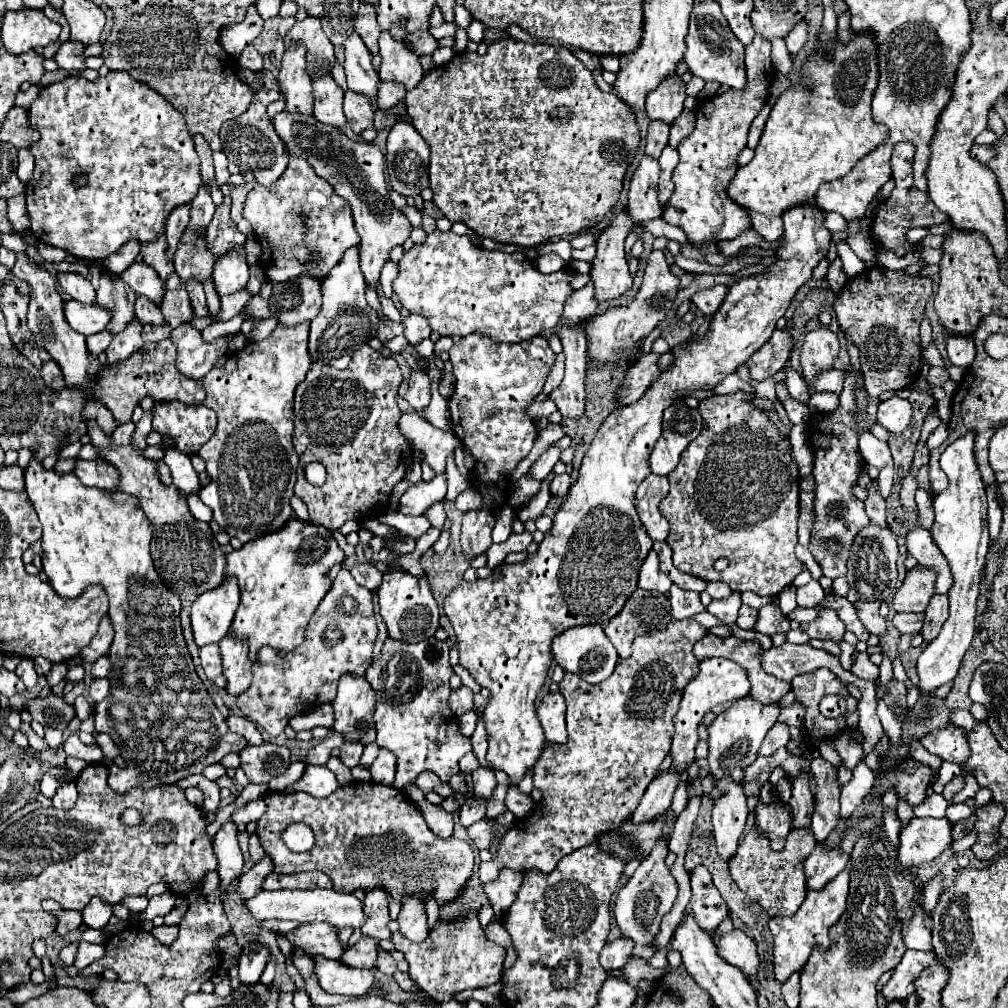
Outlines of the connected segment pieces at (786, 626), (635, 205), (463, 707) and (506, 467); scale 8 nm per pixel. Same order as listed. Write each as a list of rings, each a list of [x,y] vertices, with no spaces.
[[[768,603],[760,609],[760,615],[758,615],[758,621],[756,621],[753,630],[766,635],[788,633],[788,631],[790,631],[790,621],[782,615],[780,607]]]
[[[648,155],[640,159],[636,171],[632,173],[630,193],[628,193],[628,211],[634,217],[636,225],[662,215],[662,209],[656,199],[658,197],[656,193],[658,175],[660,175],[658,161]]]
[[[460,687],[460,689],[456,689],[456,691],[452,691],[450,693],[450,699],[448,699],[448,705],[450,705],[450,709],[452,709],[452,713],[454,715],[462,715],[464,711],[470,711],[470,709],[474,709],[474,703],[472,703],[472,691],[468,689],[468,687]]]
[[[472,333],[452,345],[452,365],[456,377],[454,393],[448,403],[452,429],[476,459],[471,484],[484,495],[484,507],[480,511],[468,511],[462,521],[460,543],[468,557],[476,557],[492,545],[492,509],[506,501],[503,493],[496,498],[496,486],[534,447],[538,429],[534,421],[524,415],[524,407],[530,405],[542,391],[554,361],[556,355],[550,349],[548,339],[542,335],[506,345],[492,341],[486,335]]]

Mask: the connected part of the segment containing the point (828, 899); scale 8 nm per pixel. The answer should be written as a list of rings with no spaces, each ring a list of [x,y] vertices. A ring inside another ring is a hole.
[[[840,871],[838,877],[828,881],[828,885],[822,887],[820,891],[808,889],[802,907],[792,917],[770,919],[768,927],[774,935],[774,973],[780,983],[784,983],[790,977],[790,973],[806,965],[814,945],[828,945],[828,929],[830,929],[828,925],[834,925],[834,921],[838,921],[838,917],[846,909],[848,881],[850,881],[848,871]]]

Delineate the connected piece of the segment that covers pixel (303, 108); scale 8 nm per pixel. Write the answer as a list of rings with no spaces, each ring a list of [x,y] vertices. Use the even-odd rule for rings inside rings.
[[[300,41],[284,51],[278,83],[286,93],[286,111],[312,113],[312,79],[306,73],[306,47]]]

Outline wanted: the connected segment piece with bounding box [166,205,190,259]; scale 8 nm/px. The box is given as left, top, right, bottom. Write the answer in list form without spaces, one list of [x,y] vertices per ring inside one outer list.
[[[178,205],[166,221],[166,239],[168,239],[168,257],[172,259],[176,253],[176,245],[180,241],[182,229],[186,229],[190,217],[190,205]]]

